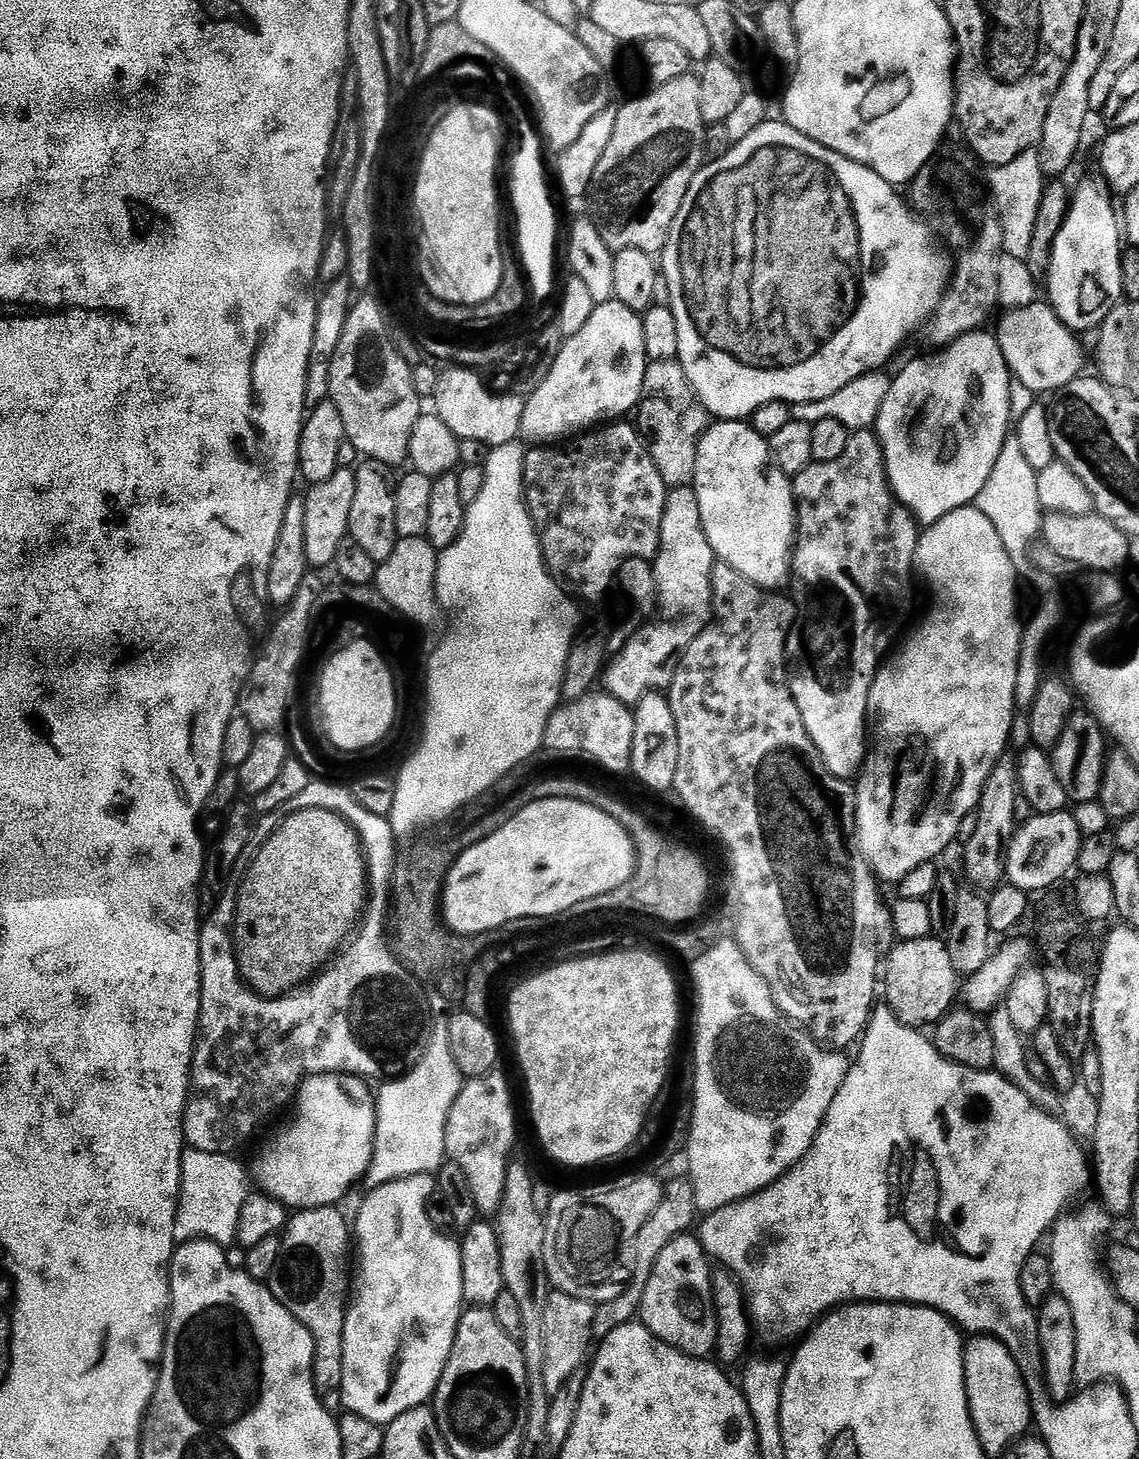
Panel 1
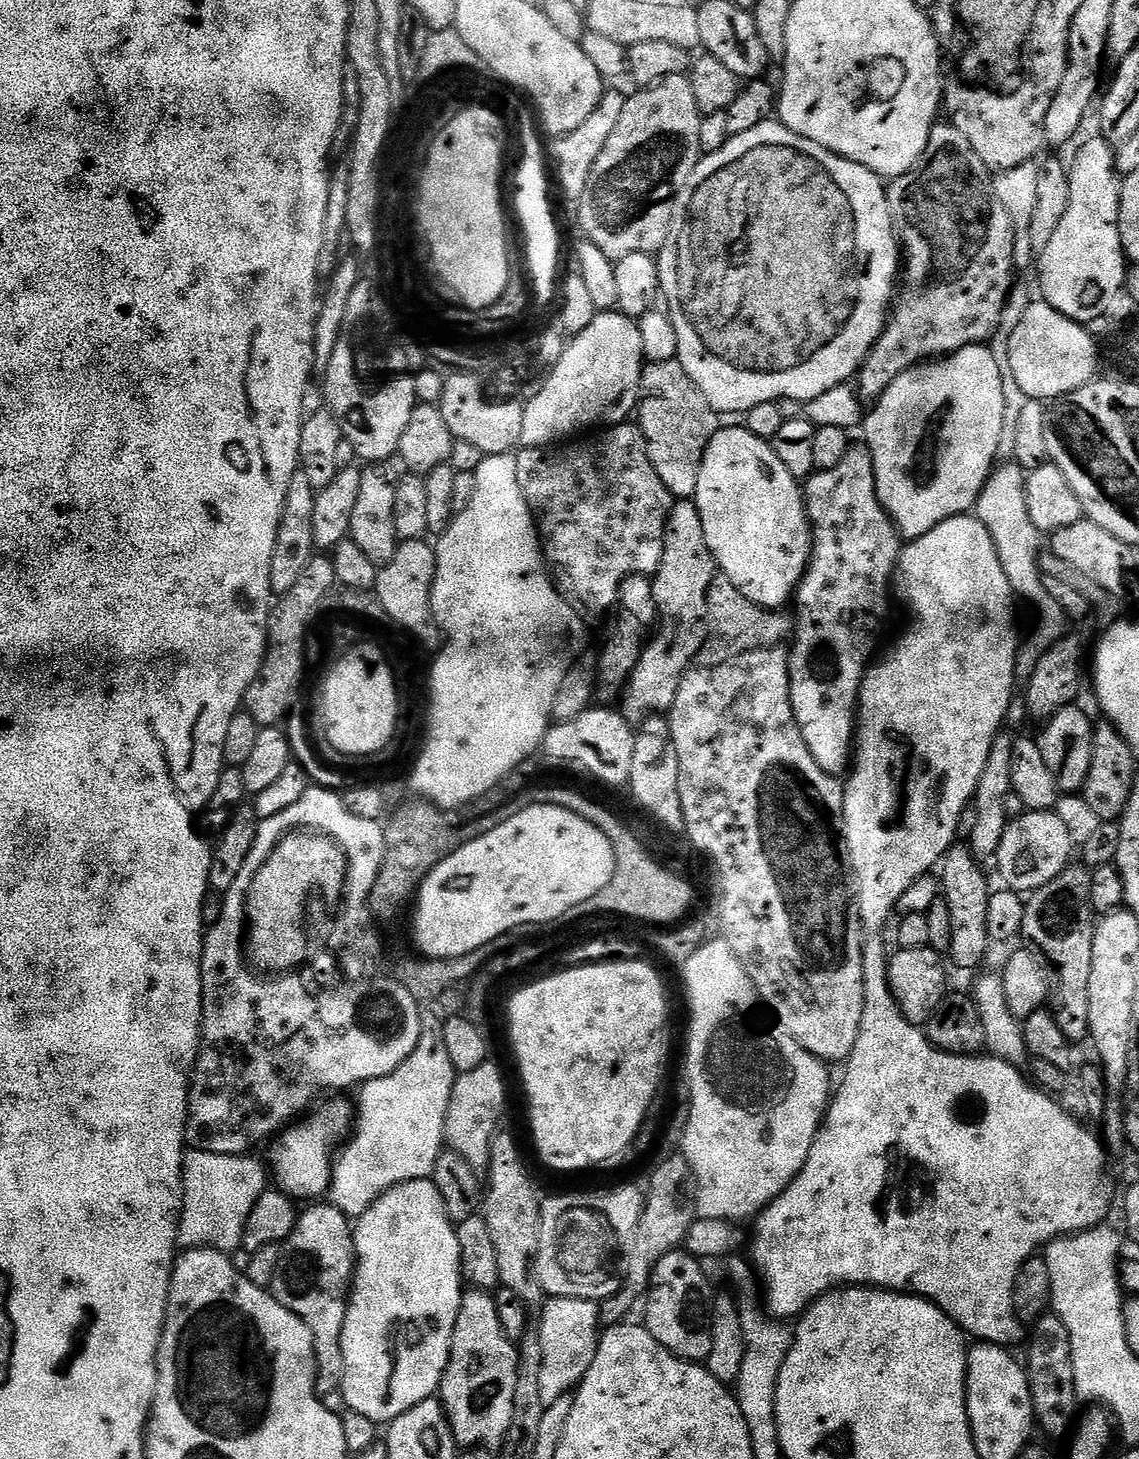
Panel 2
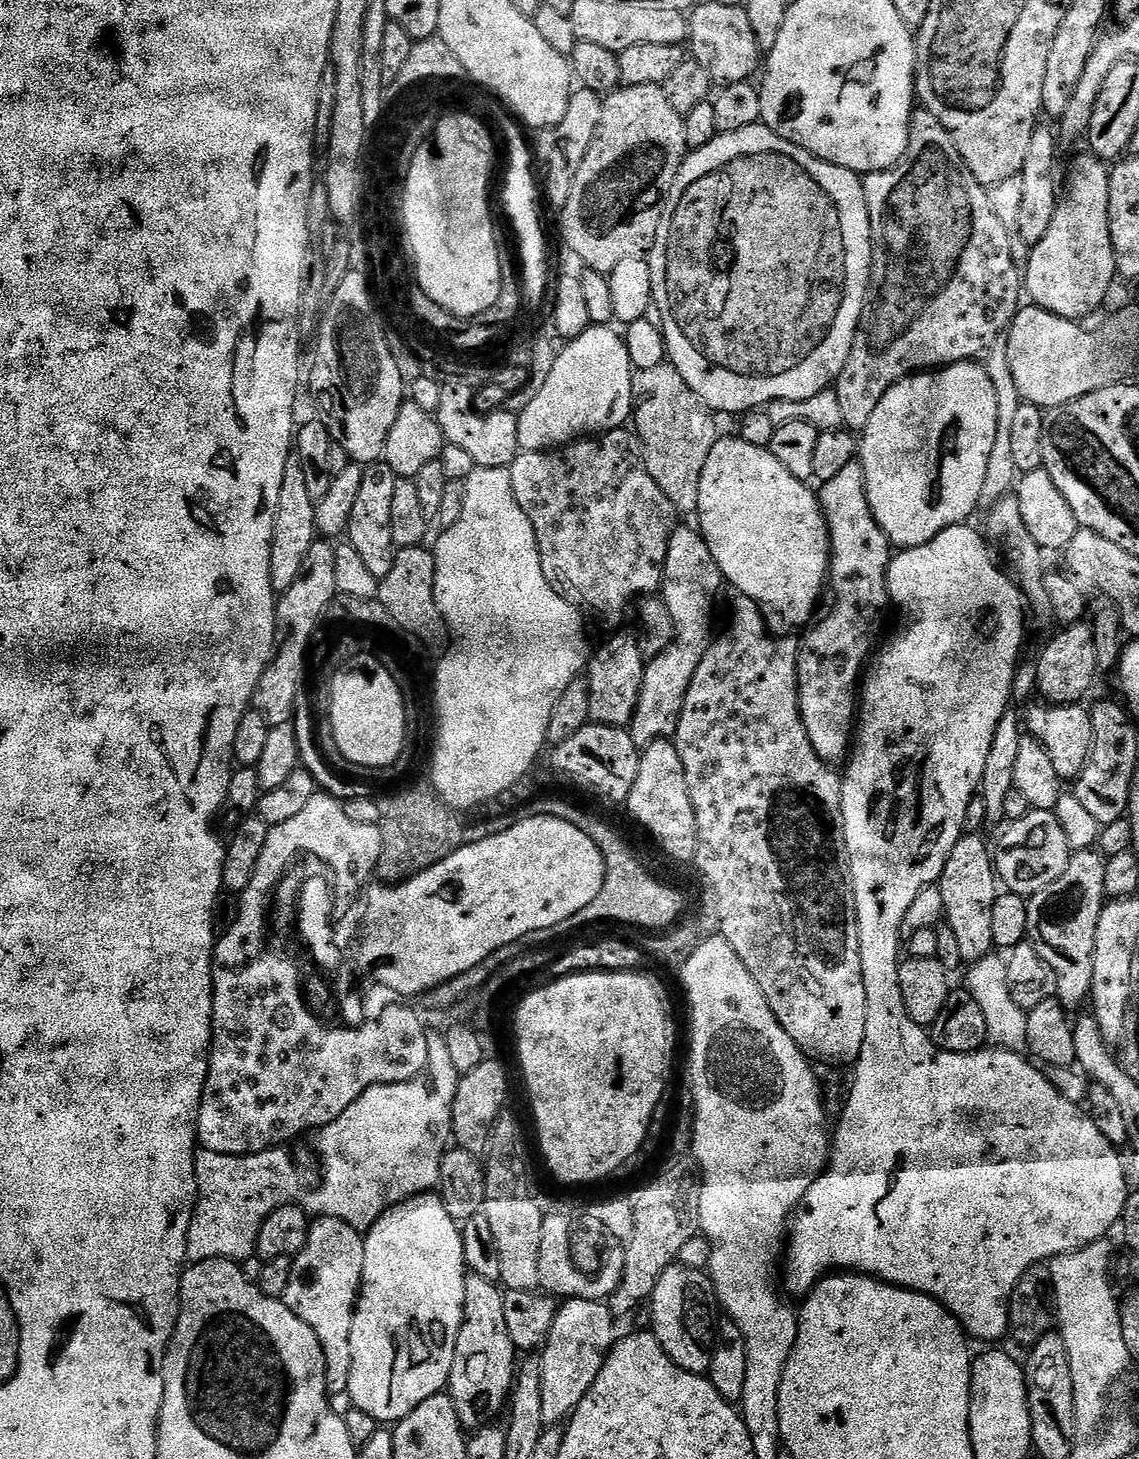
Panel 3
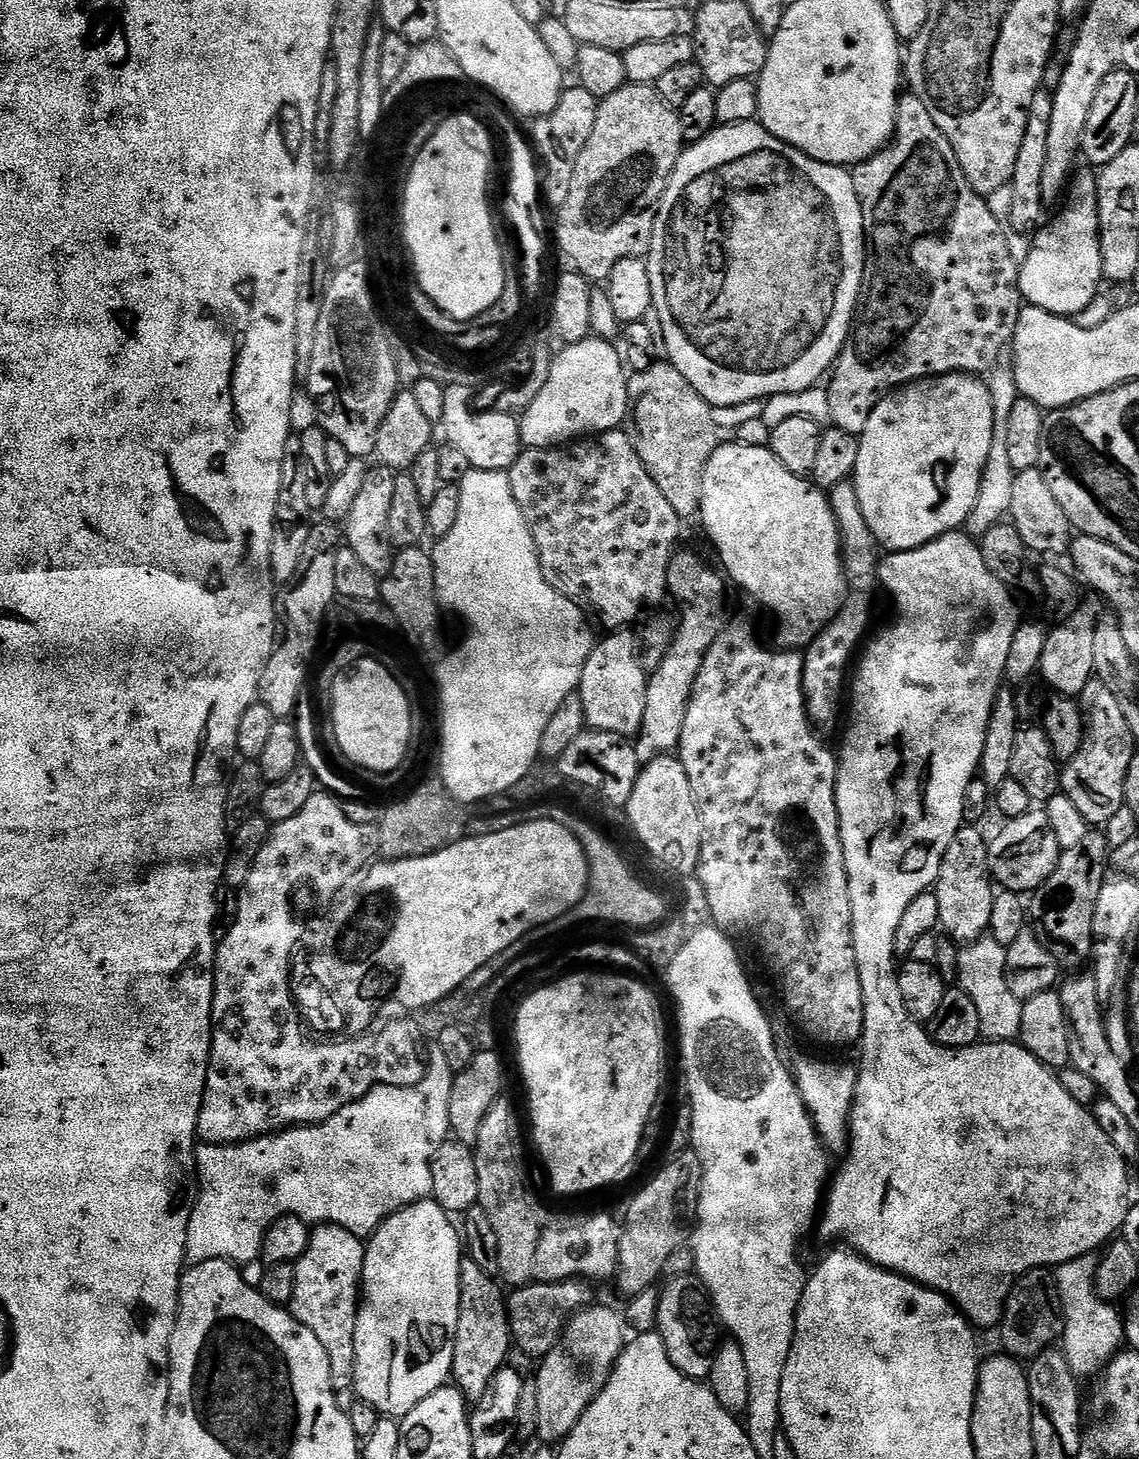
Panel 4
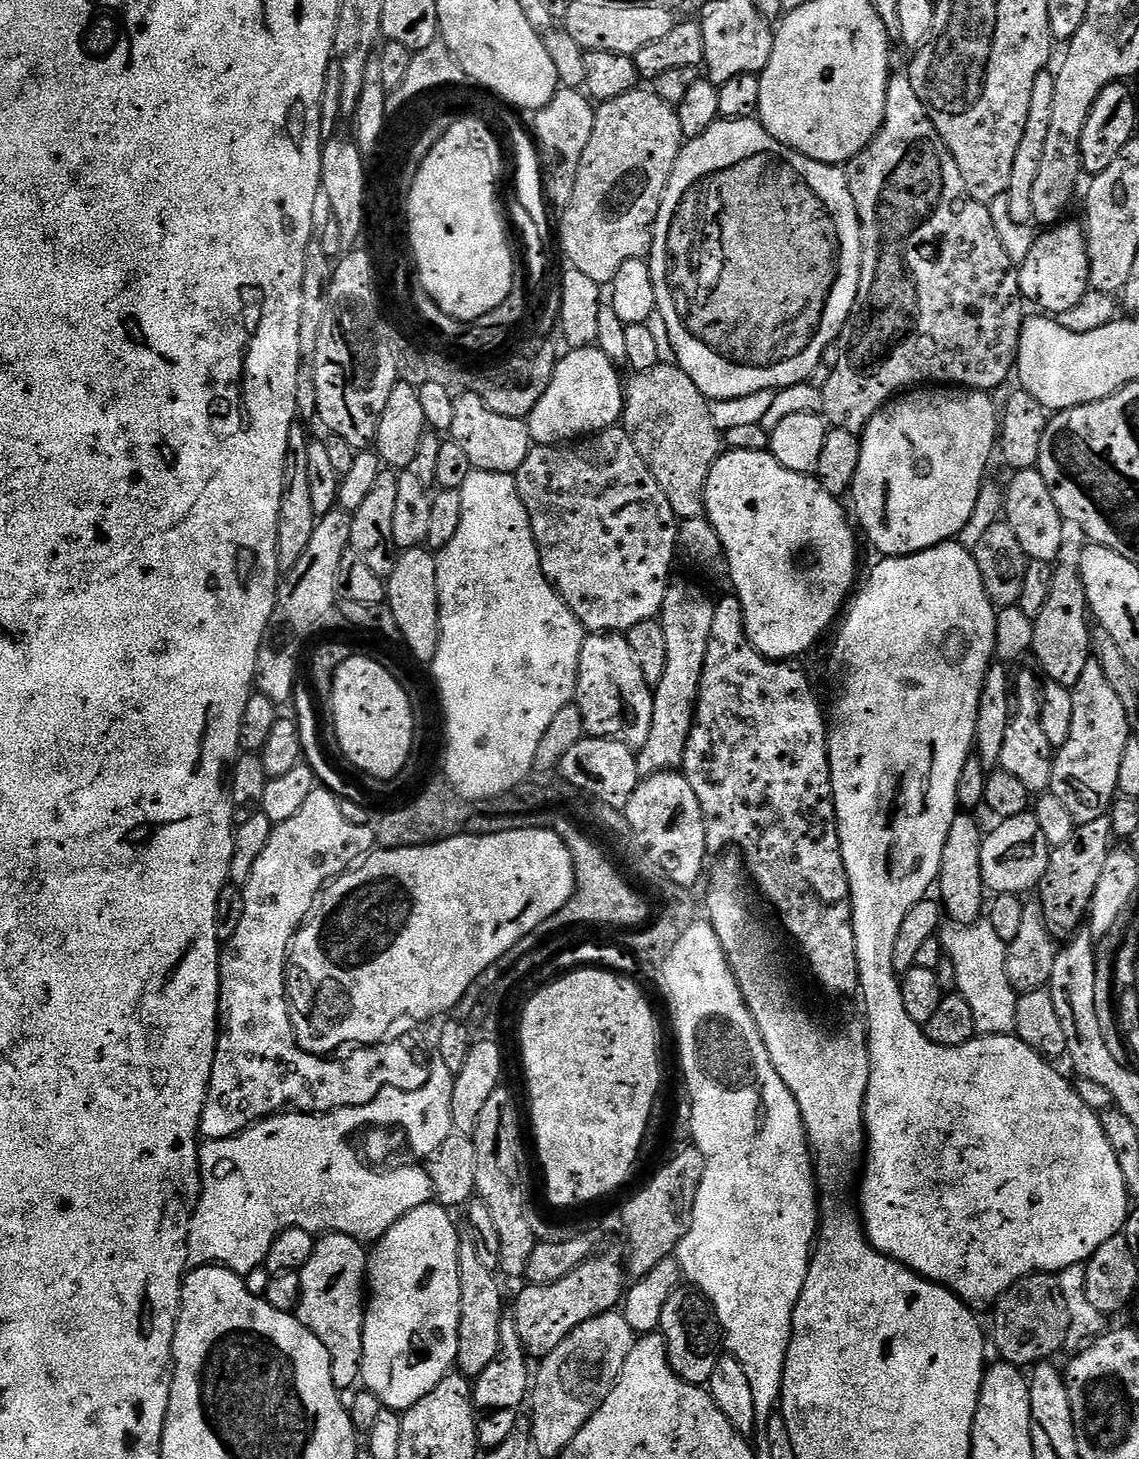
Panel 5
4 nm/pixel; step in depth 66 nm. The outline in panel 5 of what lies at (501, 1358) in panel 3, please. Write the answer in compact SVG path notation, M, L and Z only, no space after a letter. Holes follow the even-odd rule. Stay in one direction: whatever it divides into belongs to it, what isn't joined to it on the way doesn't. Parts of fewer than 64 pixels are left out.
M467 1230L460 1232L458 1246L458 1290L460 1291L460 1325L458 1326L458 1354L455 1367L459 1375L475 1378L490 1366L494 1354L500 1349L500 1323L505 1316L504 1298L500 1294L497 1273L482 1266L474 1251L474 1242ZM504 1310L504 1313L502 1313Z

